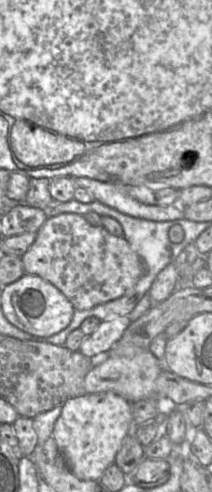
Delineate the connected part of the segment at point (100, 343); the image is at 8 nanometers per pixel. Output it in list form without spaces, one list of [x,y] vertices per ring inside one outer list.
[[[128,316],[102,321],[92,334],[85,336],[79,352],[90,358],[97,354],[108,354],[108,351],[120,340],[130,323],[131,320]]]

